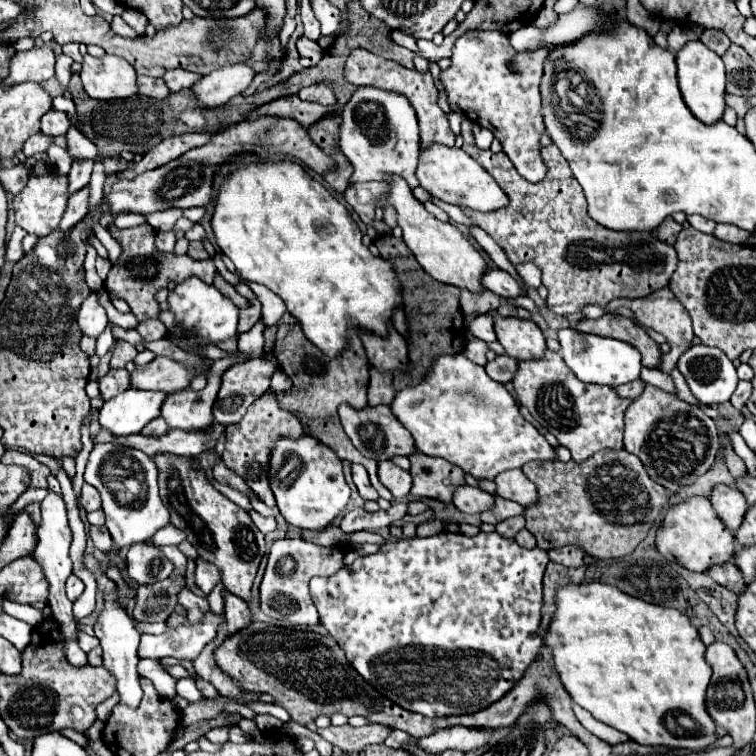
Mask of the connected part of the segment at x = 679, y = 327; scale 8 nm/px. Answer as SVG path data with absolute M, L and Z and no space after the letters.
M664 287L662 291L654 291L654 295L648 295L648 297L642 297L642 299L614 299L606 305L606 311L608 313L616 313L616 309L620 307L626 307L634 313L634 319L638 325L642 327L648 327L660 335L664 335L672 347L672 351L668 355L664 355L664 363L662 363L662 371L664 373L670 373L680 357L682 351L686 351L690 347L690 341L694 337L692 333L692 321L690 321L690 315L688 311L682 307L682 303L678 303L678 299L674 299L670 295L670 289Z

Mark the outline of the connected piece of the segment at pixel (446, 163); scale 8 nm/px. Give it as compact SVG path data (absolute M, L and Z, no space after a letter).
M432 145L428 149L420 151L420 163L416 171L420 185L436 199L466 207L472 211L498 211L508 205L506 193L500 189L500 185L494 181L494 177L478 165L468 153L464 153L458 147L446 147L446 145Z

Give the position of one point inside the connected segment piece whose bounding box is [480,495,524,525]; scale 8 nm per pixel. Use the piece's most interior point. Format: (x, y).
(504, 509)

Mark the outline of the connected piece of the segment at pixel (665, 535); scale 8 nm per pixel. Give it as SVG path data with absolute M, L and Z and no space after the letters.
M702 497L686 499L682 505L674 505L666 513L664 525L656 535L656 547L668 561L696 573L704 573L714 565L728 563L734 559L736 553L732 531L718 519L718 513L714 511L712 503Z

